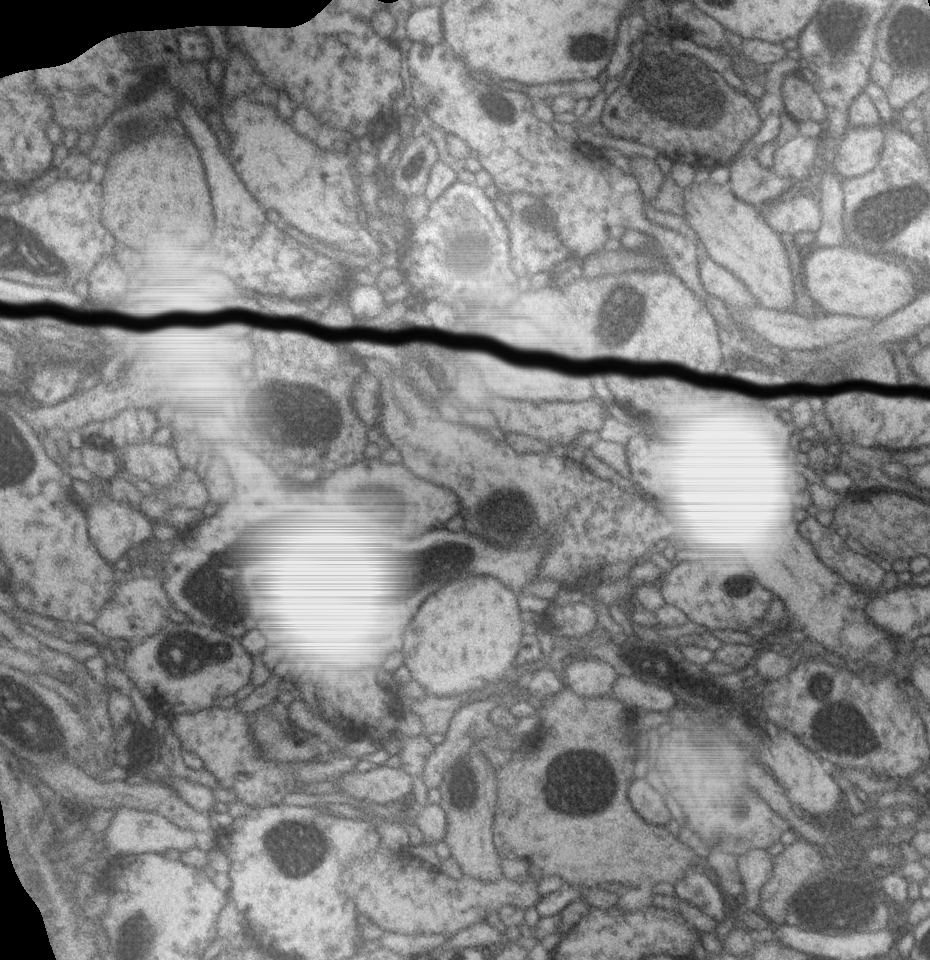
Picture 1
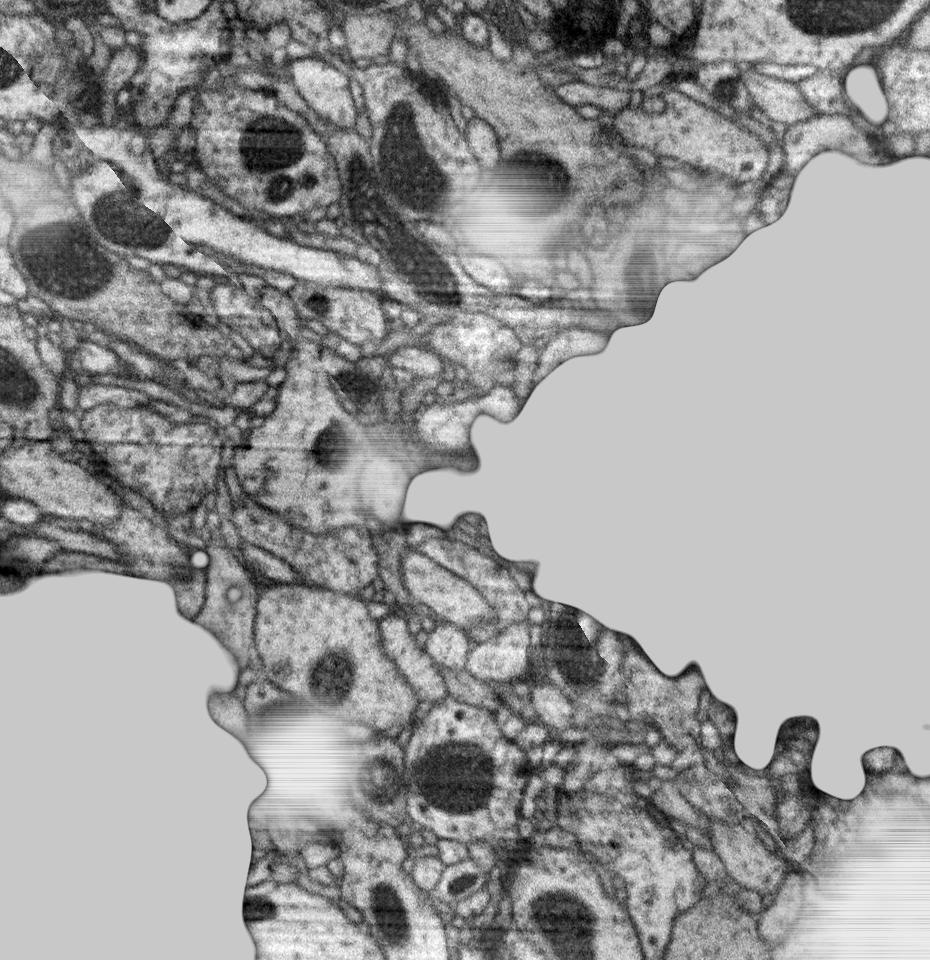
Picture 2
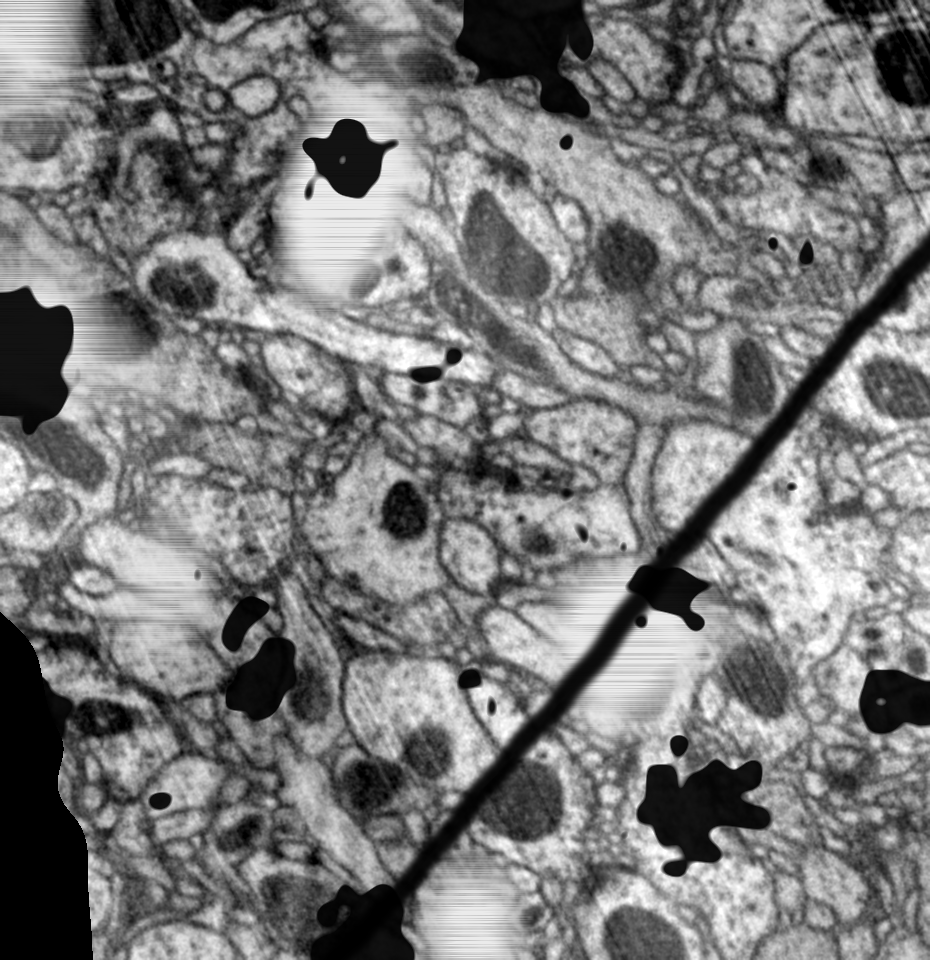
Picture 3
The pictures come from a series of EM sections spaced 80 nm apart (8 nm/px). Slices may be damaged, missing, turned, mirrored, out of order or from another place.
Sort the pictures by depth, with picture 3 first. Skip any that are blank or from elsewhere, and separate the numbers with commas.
3, 2, 1

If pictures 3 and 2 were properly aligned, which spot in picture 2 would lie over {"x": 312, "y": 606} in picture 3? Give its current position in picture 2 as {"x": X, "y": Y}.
{"x": 233, "y": 542}

